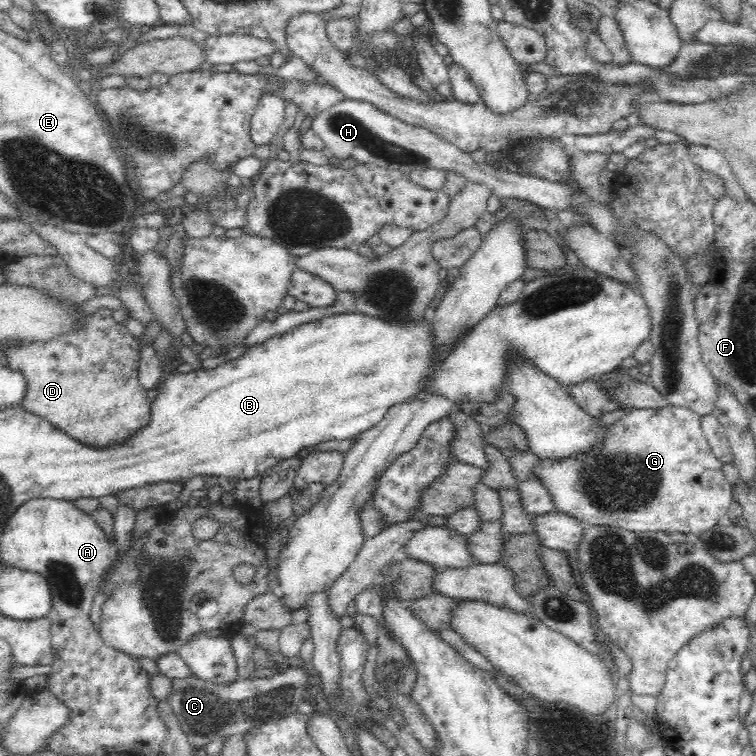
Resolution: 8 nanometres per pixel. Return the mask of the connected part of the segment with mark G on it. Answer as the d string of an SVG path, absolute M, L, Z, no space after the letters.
M668 405L660 409L635 409L630 413L618 420L612 426L609 426L609 432L607 433L606 440L602 445L595 447L588 455L584 457L575 457L560 463L552 461L544 461L537 469L536 473L540 475L540 479L544 481L544 485L548 487L552 499L554 499L554 506L558 512L569 514L573 518L580 520L580 523L584 528L586 527L615 527L624 529L626 531L640 534L640 533L683 533L684 535L702 535L704 532L708 532L717 526L720 518L727 516L728 506L732 502L731 497L731 484L724 477L722 472L723 464L720 463L718 458L712 455L712 449L706 440L706 437L702 435L702 427L700 427L701 416L696 412L689 410L688 408L676 407Z

